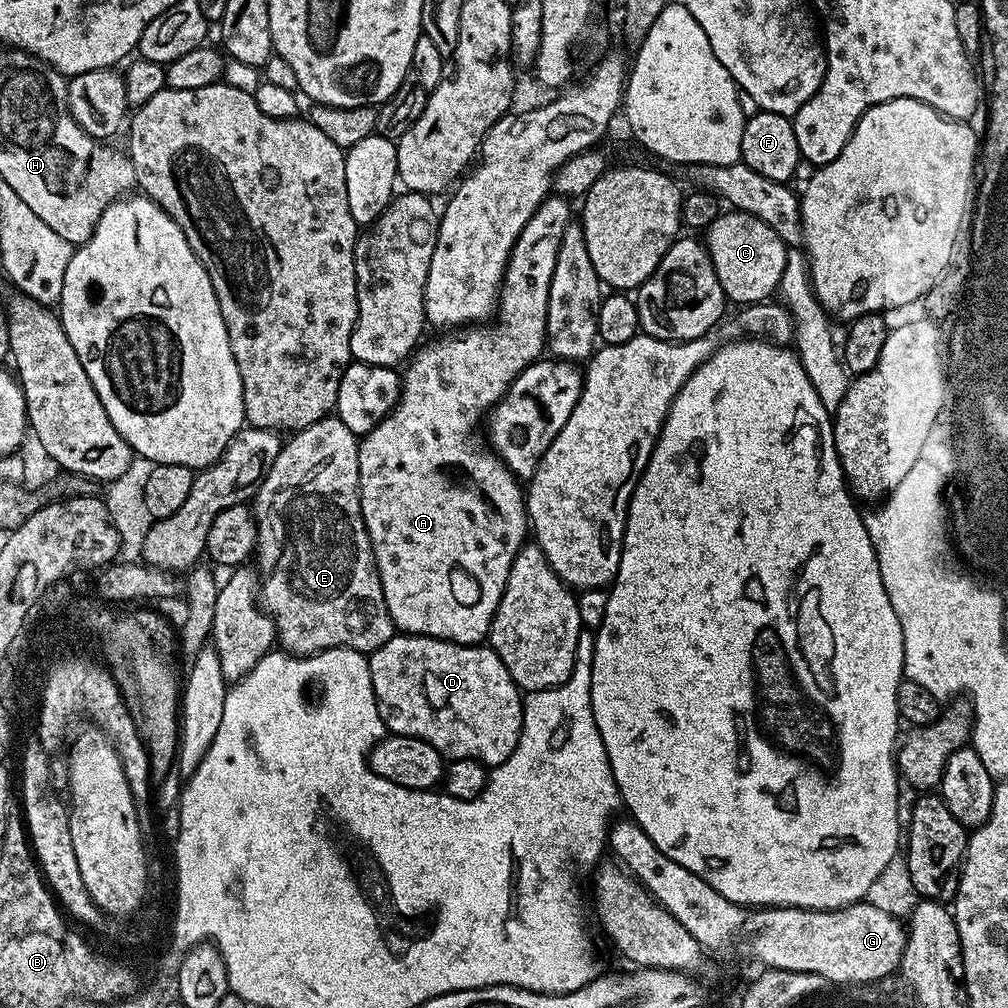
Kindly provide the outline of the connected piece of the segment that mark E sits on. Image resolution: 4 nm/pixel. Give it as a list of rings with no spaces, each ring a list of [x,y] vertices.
[[[333,414],[314,422],[314,426],[306,426],[291,437],[292,440],[281,447],[274,466],[264,475],[254,492],[254,515],[256,518],[256,550],[254,564],[262,577],[258,599],[265,612],[276,623],[276,638],[283,651],[294,656],[313,656],[315,652],[331,648],[353,648],[365,654],[378,650],[390,638],[397,635],[398,629],[390,618],[390,610],[386,608],[386,594],[382,594],[382,582],[378,574],[378,566],[374,558],[374,550],[370,542],[370,534],[366,530],[366,522],[362,518],[362,502],[360,501],[360,479],[358,478],[358,450],[360,440],[346,427],[339,416]]]

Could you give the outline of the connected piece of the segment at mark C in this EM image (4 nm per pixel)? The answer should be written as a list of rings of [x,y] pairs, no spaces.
[[[724,210],[703,233],[702,243],[708,249],[724,295],[731,303],[733,300],[736,306],[762,304],[777,295],[776,287],[782,280],[790,249],[766,222],[745,212]]]

